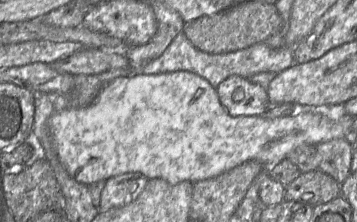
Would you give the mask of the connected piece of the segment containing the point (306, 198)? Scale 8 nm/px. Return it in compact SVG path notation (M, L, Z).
M319 169L301 173L285 187L284 201L316 206L341 195L341 184Z

